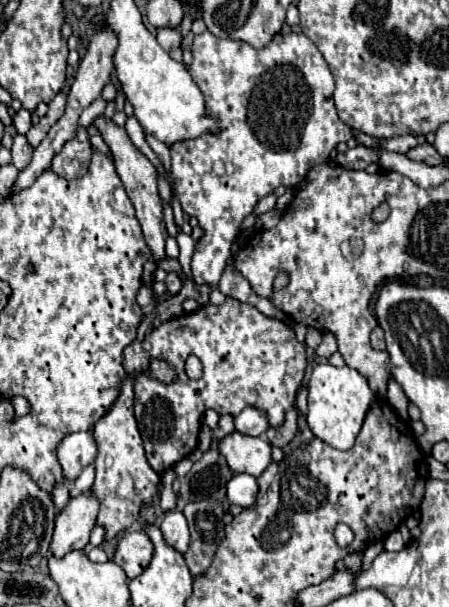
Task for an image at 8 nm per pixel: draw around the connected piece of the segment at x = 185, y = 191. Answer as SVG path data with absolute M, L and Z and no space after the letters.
M203 32L199 36L195 36L195 40L193 40L193 64L189 66L189 72L191 72L195 84L201 88L201 92L205 96L207 112L219 120L219 132L217 134L205 134L203 138L195 138L195 140L187 140L187 142L179 142L179 144L171 146L171 172L173 172L173 178L175 178L175 188L179 192L179 200L181 200L183 212L187 216L195 216L199 220L199 226L205 230L203 238L197 240L197 244L195 244L195 254L193 254L193 260L191 260L193 280L197 284L217 286L219 278L221 278L221 272L225 268L225 262L231 256L231 242L239 234L239 224L241 224L241 220L245 216L249 216L253 212L253 206L257 204L257 200L263 198L263 196L267 196L267 194L271 194L277 186L293 188L307 174L307 170L311 166L327 162L331 150L339 142L347 142L353 136L353 130L337 116L337 110L335 110L335 104L333 104L333 90L335 90L333 76L331 76L331 72L329 72L329 68L327 68L327 64L323 60L323 56L319 54L317 46L305 34L295 34L295 32L291 32L287 36L285 34L277 34L265 48L257 50L253 46L247 46L245 42L223 40L223 38L213 36L211 32Z

